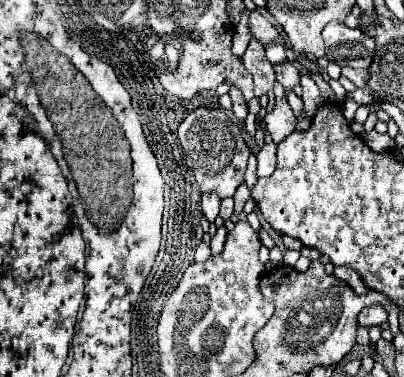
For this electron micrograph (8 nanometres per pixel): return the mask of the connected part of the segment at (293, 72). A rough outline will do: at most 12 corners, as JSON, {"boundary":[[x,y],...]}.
{"boundary":[[275,64],[277,82],[285,90],[299,84],[299,70],[289,64]]}

